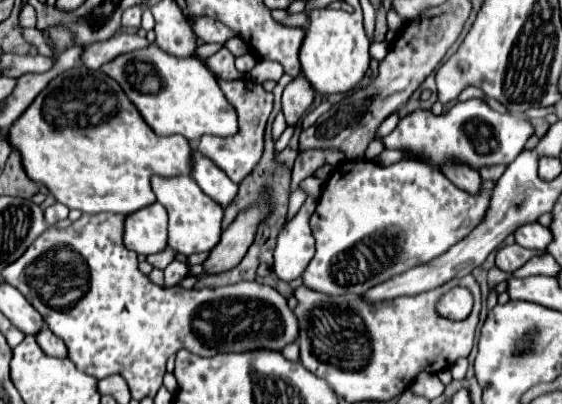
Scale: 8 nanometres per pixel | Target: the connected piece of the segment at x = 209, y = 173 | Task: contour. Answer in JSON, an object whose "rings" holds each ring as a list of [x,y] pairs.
{"rings":[[[195,153],[193,155],[193,179],[197,181],[197,185],[211,197],[215,199],[221,207],[227,207],[235,197],[239,187],[235,183],[231,183],[231,179],[227,179],[227,175],[223,175],[223,171],[219,171],[219,167],[209,161],[207,157]]]}

